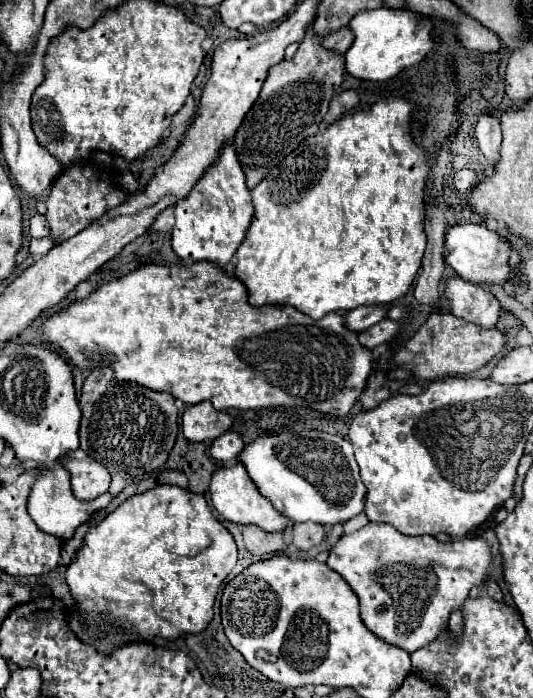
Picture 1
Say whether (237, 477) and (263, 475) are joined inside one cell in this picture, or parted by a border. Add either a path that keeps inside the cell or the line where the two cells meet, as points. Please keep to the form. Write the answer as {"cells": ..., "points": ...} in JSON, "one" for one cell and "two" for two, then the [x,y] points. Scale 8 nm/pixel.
{"cells":"two","points":[[239,460],[246,467],[250,479],[254,480],[256,487],[262,492],[262,495],[265,495],[272,502],[272,505],[289,519],[289,522]]}

